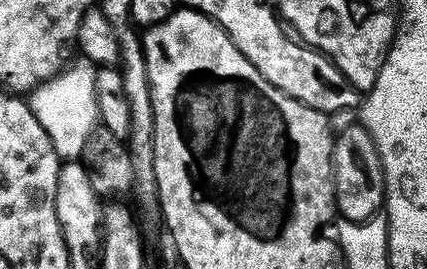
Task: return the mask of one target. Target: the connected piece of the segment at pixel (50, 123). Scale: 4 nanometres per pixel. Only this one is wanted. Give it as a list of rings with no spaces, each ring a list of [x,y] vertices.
[[[80,57],[78,61],[72,66],[70,63],[48,82],[36,86],[29,94],[32,112],[37,116],[37,120],[41,120],[41,128],[49,132],[49,140],[53,140],[53,148],[63,160],[75,160],[82,155],[89,136],[95,131],[99,122],[95,95],[97,67],[85,57]]]

